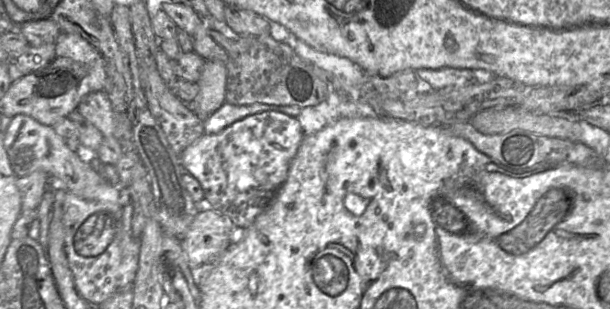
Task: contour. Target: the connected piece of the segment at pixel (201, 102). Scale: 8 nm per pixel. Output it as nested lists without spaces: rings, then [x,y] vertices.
[[[207,60],[197,81],[197,96],[186,103],[203,121],[226,102],[226,64],[221,61]]]

